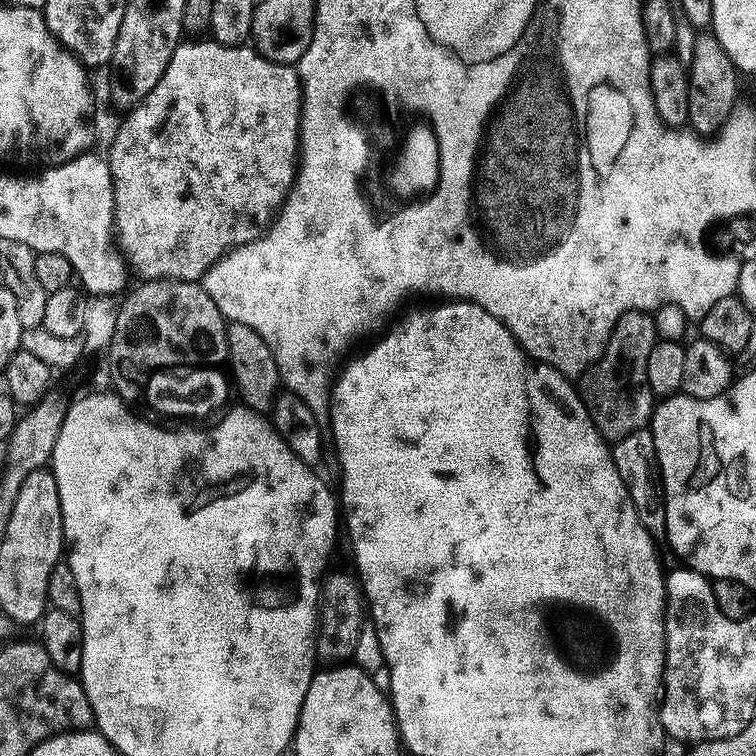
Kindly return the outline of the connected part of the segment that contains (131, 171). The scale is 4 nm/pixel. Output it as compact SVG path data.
M196 38L193 44L176 45L170 62L164 68L162 78L127 113L120 124L112 145L106 151L106 159L112 175L114 204L112 227L114 240L133 273L141 272L144 280L199 281L216 260L233 246L255 240L271 225L294 179L298 164L298 135L300 133L300 74L291 64L279 64L267 60L252 46L218 44L211 38Z

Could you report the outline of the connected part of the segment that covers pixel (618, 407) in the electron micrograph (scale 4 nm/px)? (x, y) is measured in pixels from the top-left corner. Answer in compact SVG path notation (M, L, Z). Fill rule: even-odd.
M623 312L614 322L610 338L596 363L579 377L578 391L594 426L605 440L615 442L634 434L634 430L649 427L654 409L654 397L646 378L646 361L657 342L656 327L647 312Z

